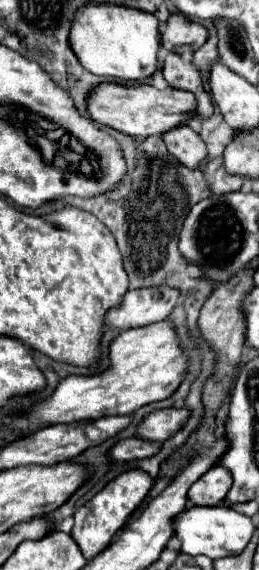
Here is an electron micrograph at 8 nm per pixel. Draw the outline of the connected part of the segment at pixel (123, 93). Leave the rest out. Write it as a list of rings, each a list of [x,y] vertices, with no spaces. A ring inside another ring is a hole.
[[[101,82],[87,94],[87,110],[91,118],[101,126],[109,126],[113,130],[137,138],[147,138],[147,136],[161,136],[163,132],[189,120],[195,110],[195,96],[191,96],[191,92],[175,88],[157,90],[149,84],[123,86],[117,82]]]

